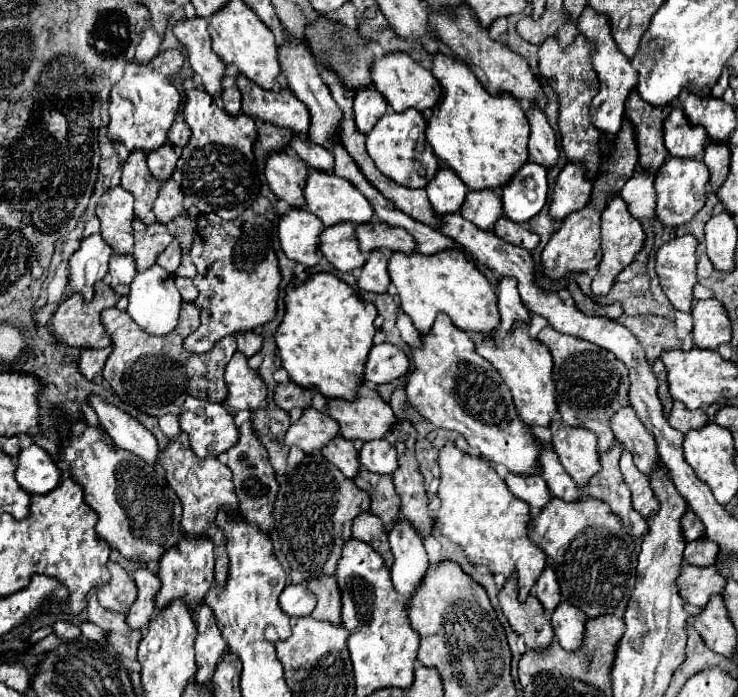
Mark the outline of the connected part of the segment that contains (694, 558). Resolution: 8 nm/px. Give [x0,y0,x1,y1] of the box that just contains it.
[685,537,719,567]

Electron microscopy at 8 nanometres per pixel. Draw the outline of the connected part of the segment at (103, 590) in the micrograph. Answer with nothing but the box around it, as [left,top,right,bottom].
[97,561,137,613]

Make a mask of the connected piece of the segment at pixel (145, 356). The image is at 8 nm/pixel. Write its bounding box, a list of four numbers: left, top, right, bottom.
[101,303,237,417]

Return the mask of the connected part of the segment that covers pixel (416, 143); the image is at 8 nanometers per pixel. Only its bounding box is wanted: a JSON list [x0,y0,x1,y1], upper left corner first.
[367,109,439,189]

